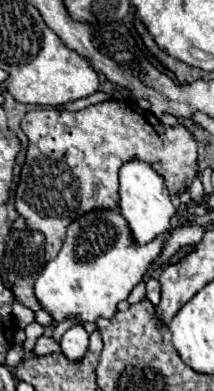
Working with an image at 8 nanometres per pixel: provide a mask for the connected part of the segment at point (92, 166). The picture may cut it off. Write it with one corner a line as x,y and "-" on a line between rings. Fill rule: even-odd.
108,100
78,112
62,108
30,110
20,128
28,136
28,152
16,190
16,210
22,218
26,218
30,230
38,230
46,236
46,260
52,260
62,248
70,222
96,208
118,208
118,168
124,162
138,156
154,164
164,176
172,196
178,196
182,186
190,184
196,174
196,142
192,134
184,126
164,126
152,112
142,110
132,100

